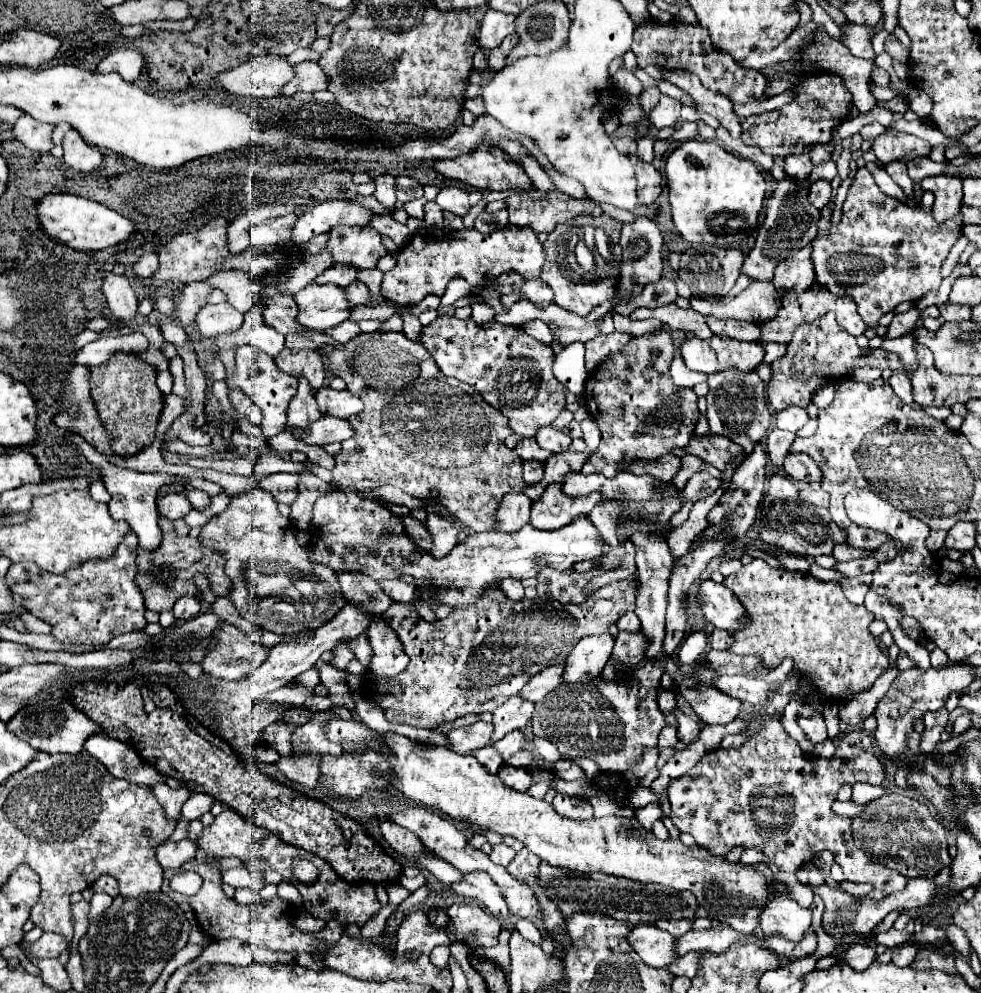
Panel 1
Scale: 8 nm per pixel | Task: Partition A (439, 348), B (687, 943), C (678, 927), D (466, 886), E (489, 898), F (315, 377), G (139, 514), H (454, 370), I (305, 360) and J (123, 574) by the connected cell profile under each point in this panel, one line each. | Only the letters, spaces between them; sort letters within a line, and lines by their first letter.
A H
B
C
D E
F I
G
J

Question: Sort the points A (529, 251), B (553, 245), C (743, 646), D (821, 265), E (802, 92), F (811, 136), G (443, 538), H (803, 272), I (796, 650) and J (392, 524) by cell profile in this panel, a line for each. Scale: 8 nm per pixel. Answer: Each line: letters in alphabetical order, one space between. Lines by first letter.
A
B
C I
D
E F
G
H
J

